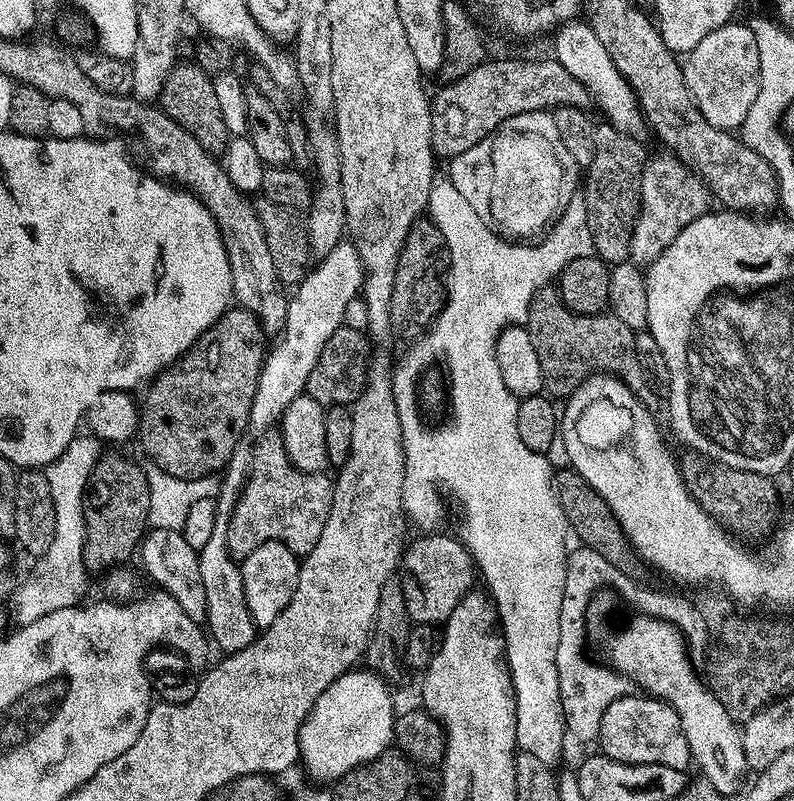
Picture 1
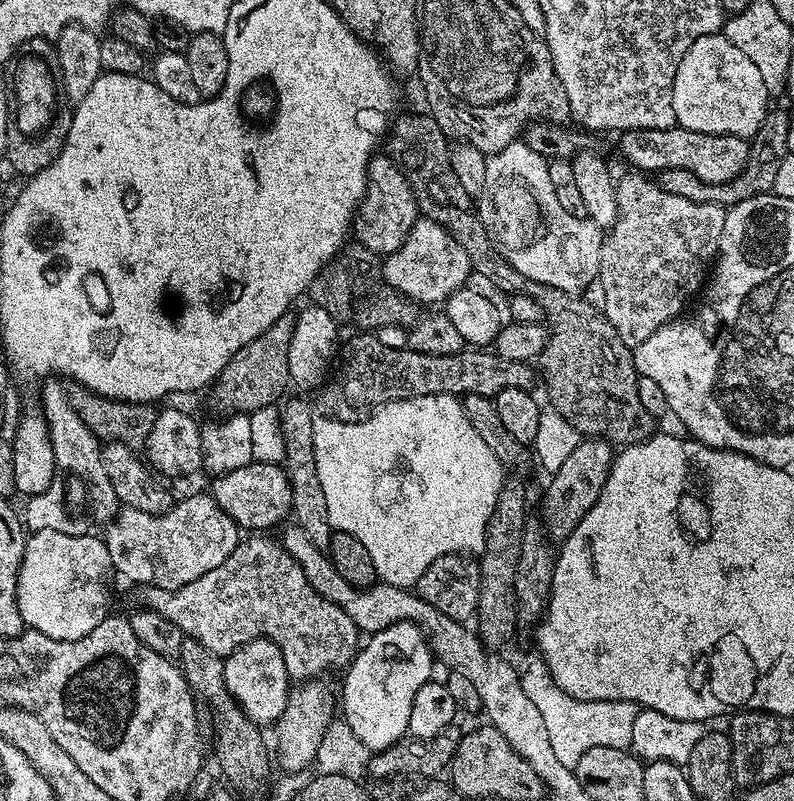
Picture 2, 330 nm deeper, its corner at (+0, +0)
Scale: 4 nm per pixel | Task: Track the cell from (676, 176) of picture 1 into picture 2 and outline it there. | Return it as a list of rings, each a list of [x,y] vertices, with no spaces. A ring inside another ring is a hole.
[[[632,175],[636,176],[624,176],[616,180],[616,221],[612,223],[611,228],[607,229],[604,237],[602,258],[600,259],[600,274],[598,277],[598,288],[604,291],[604,304],[602,303],[604,317],[610,322],[610,326],[614,326],[614,330],[618,330],[622,342],[626,342],[629,346],[646,342],[646,338],[650,338],[650,334],[654,334],[654,330],[658,330],[663,324],[668,324],[671,320],[677,319],[685,311],[684,303],[696,291],[697,295],[705,287],[706,277],[709,275],[710,269],[713,267],[714,261],[717,259],[720,251],[720,239],[722,238],[725,213],[725,209],[719,204],[692,202],[690,198],[680,198],[678,194],[662,190],[659,183],[647,175]]]

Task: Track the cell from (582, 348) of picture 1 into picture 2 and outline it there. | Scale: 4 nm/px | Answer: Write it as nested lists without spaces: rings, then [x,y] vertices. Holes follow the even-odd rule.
[[[536,286],[531,289],[532,299],[540,303],[543,319],[550,329],[548,341],[538,357],[538,365],[544,371],[544,384],[548,387],[547,403],[556,408],[570,425],[574,426],[584,438],[607,440],[616,446],[641,444],[652,439],[658,425],[655,416],[651,416],[638,398],[638,375],[632,357],[632,348],[622,342],[618,330],[610,326],[603,311],[592,304],[583,304],[573,293],[557,288]]]

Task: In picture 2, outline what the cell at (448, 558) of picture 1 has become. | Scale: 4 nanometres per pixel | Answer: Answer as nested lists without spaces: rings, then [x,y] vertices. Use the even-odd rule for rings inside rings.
[[[584,438],[568,455],[566,462],[557,472],[551,473],[548,493],[544,496],[543,523],[546,525],[546,536],[549,541],[562,542],[586,518],[590,506],[598,502],[602,494],[602,486],[606,486],[606,478],[612,469],[614,448],[607,440]]]

